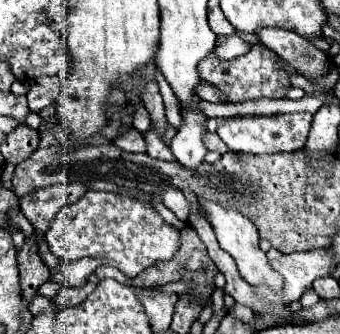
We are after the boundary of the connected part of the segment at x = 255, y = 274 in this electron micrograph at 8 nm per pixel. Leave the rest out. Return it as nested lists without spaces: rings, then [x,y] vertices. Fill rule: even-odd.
[[[199,200],[199,204],[209,212],[209,224],[213,226],[215,230],[215,236],[219,240],[219,246],[235,260],[237,264],[237,272],[239,276],[251,284],[251,286],[269,286],[271,290],[275,292],[281,292],[283,288],[283,278],[279,272],[275,272],[271,266],[269,266],[269,260],[265,256],[265,252],[259,250],[259,234],[257,234],[257,228],[255,224],[251,224],[251,220],[245,220],[243,214],[239,212],[231,212],[227,208],[223,208],[221,204],[211,204],[209,200]]]

